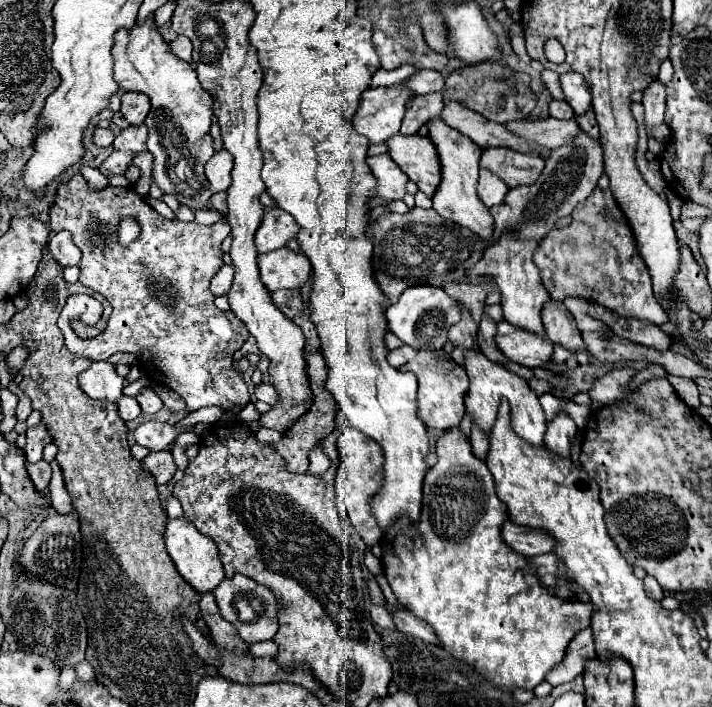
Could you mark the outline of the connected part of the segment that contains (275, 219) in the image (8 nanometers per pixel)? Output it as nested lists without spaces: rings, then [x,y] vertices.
[[[265,207],[261,225],[255,233],[255,247],[259,253],[267,253],[279,247],[285,247],[289,239],[293,239],[299,231],[295,219],[279,207]]]

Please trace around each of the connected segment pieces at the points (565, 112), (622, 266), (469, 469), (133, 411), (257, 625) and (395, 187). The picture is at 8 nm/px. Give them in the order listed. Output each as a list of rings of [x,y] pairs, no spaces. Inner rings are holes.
[[[551,101],[549,103],[549,115],[555,119],[573,119],[573,109],[565,101]]]
[[[597,187],[573,209],[571,217],[571,225],[551,229],[533,255],[551,299],[563,301],[565,297],[581,297],[599,303],[621,317],[641,319],[655,325],[667,323],[669,315],[653,295],[649,269],[637,251],[635,235],[611,189]]]
[[[451,427],[447,431],[441,433],[441,437],[437,439],[437,447],[435,447],[435,453],[439,457],[437,465],[429,469],[429,473],[425,475],[425,481],[423,481],[423,507],[421,507],[421,519],[419,523],[411,523],[407,517],[401,517],[399,521],[391,523],[391,527],[385,531],[385,535],[381,537],[381,549],[383,549],[383,555],[381,557],[381,563],[383,563],[383,573],[395,593],[395,597],[399,599],[401,605],[405,605],[409,611],[415,613],[415,617],[427,621],[439,641],[443,643],[443,649],[447,653],[451,653],[455,659],[471,665],[473,669],[477,669],[483,677],[487,677],[489,681],[495,681],[495,685],[511,691],[513,687],[523,687],[523,689],[535,689],[547,675],[547,671],[553,669],[553,665],[557,665],[563,655],[565,655],[565,649],[567,649],[567,643],[573,639],[573,635],[581,629],[587,629],[589,627],[589,617],[593,613],[593,605],[589,601],[579,601],[579,599],[559,599],[557,595],[553,595],[545,585],[541,585],[535,569],[529,565],[529,559],[525,555],[519,555],[515,553],[513,549],[509,549],[509,545],[501,539],[501,527],[503,527],[503,521],[509,519],[509,513],[507,513],[507,505],[497,497],[495,493],[495,483],[493,483],[493,475],[491,471],[487,469],[485,461],[475,457],[473,451],[471,451],[471,441],[461,433],[459,427]]]
[[[123,395],[123,397],[117,401],[117,407],[119,407],[119,415],[121,415],[123,421],[137,419],[139,413],[141,413],[141,407],[139,407],[139,403],[137,403],[135,397],[125,397],[125,395]]]
[[[235,575],[231,579],[223,579],[221,585],[213,593],[215,593],[217,605],[219,605],[221,613],[223,613],[223,619],[227,619],[229,623],[235,625],[239,637],[247,645],[253,645],[253,643],[259,643],[259,641],[265,641],[265,639],[273,639],[273,635],[277,633],[277,597],[269,595],[271,593],[269,589],[265,589],[263,585],[259,585],[257,581],[253,581],[253,579],[245,577],[245,575]],[[239,601],[247,601],[251,605],[251,609],[255,611],[253,621],[243,621],[241,619],[239,609],[237,609]]]
[[[377,155],[377,157],[367,157],[367,163],[377,177],[379,189],[377,195],[383,199],[403,199],[405,185],[407,185],[407,175],[397,167],[397,163],[389,155]]]

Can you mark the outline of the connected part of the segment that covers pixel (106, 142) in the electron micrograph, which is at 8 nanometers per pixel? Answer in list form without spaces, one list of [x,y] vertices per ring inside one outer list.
[[[97,127],[97,129],[93,131],[93,143],[95,143],[97,147],[109,147],[109,145],[113,143],[113,139],[115,139],[115,135],[113,135],[111,129],[101,129],[101,127]]]

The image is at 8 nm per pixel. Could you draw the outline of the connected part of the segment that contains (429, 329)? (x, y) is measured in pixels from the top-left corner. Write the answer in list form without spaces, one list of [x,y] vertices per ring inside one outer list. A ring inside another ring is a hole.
[[[433,285],[407,287],[405,293],[399,297],[399,301],[387,307],[385,315],[389,331],[395,333],[405,345],[411,345],[413,349],[431,349],[431,351],[443,349],[447,341],[447,329],[461,319],[459,303],[451,299],[441,287]]]

